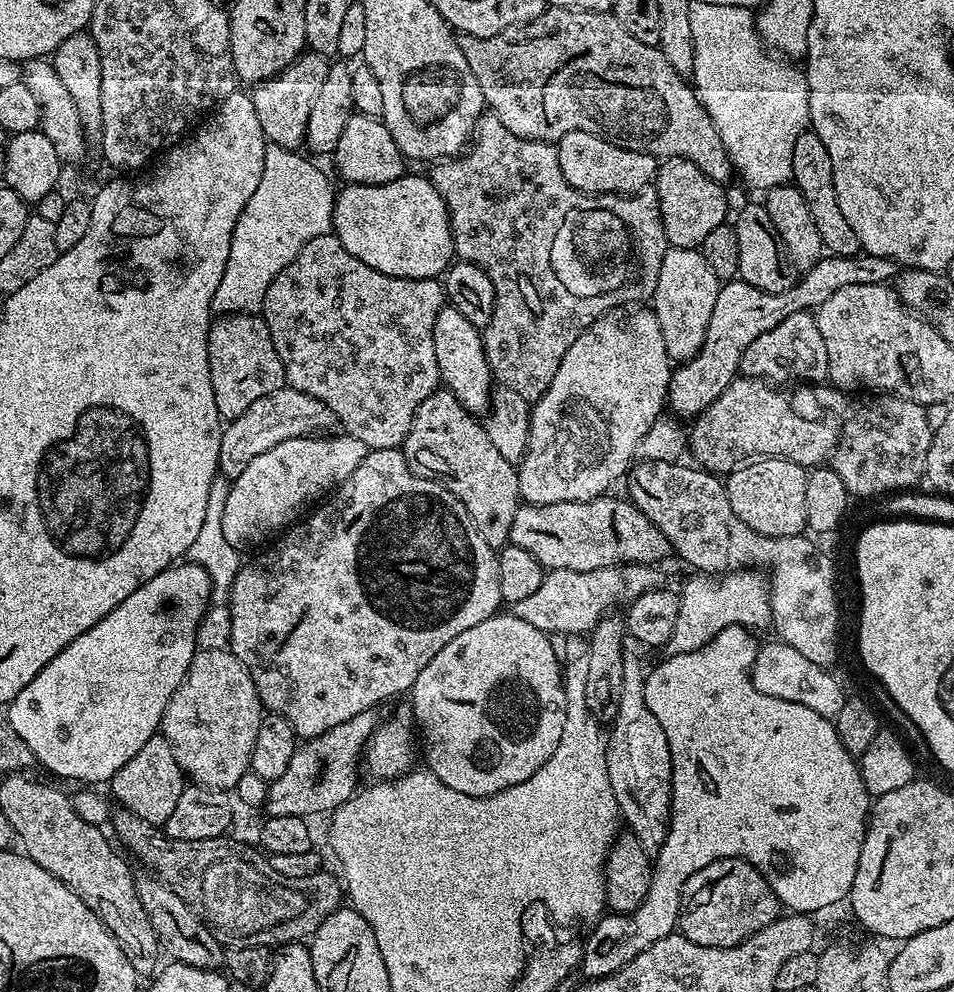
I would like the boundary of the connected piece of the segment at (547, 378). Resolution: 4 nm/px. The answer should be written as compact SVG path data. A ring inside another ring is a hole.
M491 114L481 116L476 124L476 131L470 141L470 147L463 154L437 163L430 172L432 185L442 194L448 207L448 217L452 223L452 246L455 255L461 261L476 264L483 272L488 273L494 286L494 314L490 322L482 330L486 362L494 373L497 385L515 390L529 402L535 402L546 394L550 382L554 382L554 374L558 374L558 366L562 358L566 358L566 350L572 343L601 316L611 313L619 304L627 300L640 300L651 297L658 282L658 270L662 266L662 258L669 250L668 239L664 233L662 214L658 206L658 194L655 187L649 186L642 192L630 196L594 196L591 192L579 192L562 174L562 166L558 166L556 144L547 140L527 140L518 138L518 134L510 134L502 122Z

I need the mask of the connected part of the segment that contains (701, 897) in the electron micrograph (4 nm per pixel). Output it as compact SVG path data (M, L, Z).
M722 858L702 866L680 891L679 935L698 946L729 948L770 926L781 915L782 905L766 878L742 858Z

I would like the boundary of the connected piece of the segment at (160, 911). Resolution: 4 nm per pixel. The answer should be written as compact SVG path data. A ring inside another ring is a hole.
M152 874L136 876L138 898L142 902L142 910L148 914L155 936L159 940L161 951L175 963L197 966L199 969L212 971L221 969L224 962L224 948L219 937L212 932L204 921L195 915L186 902L182 902L170 887L164 885Z

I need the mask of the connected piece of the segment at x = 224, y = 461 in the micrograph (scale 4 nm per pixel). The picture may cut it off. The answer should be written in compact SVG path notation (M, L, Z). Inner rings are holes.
M290 387L274 390L274 394L266 394L266 398L258 398L238 418L227 421L220 434L220 453L218 454L218 469L221 477L228 476L229 481L237 480L258 458L258 454L266 454L266 450L274 450L282 442L299 436L315 436L329 431L331 424L337 423L334 410L326 406L326 402L318 402L318 398L310 398L310 394L302 394L302 390Z

